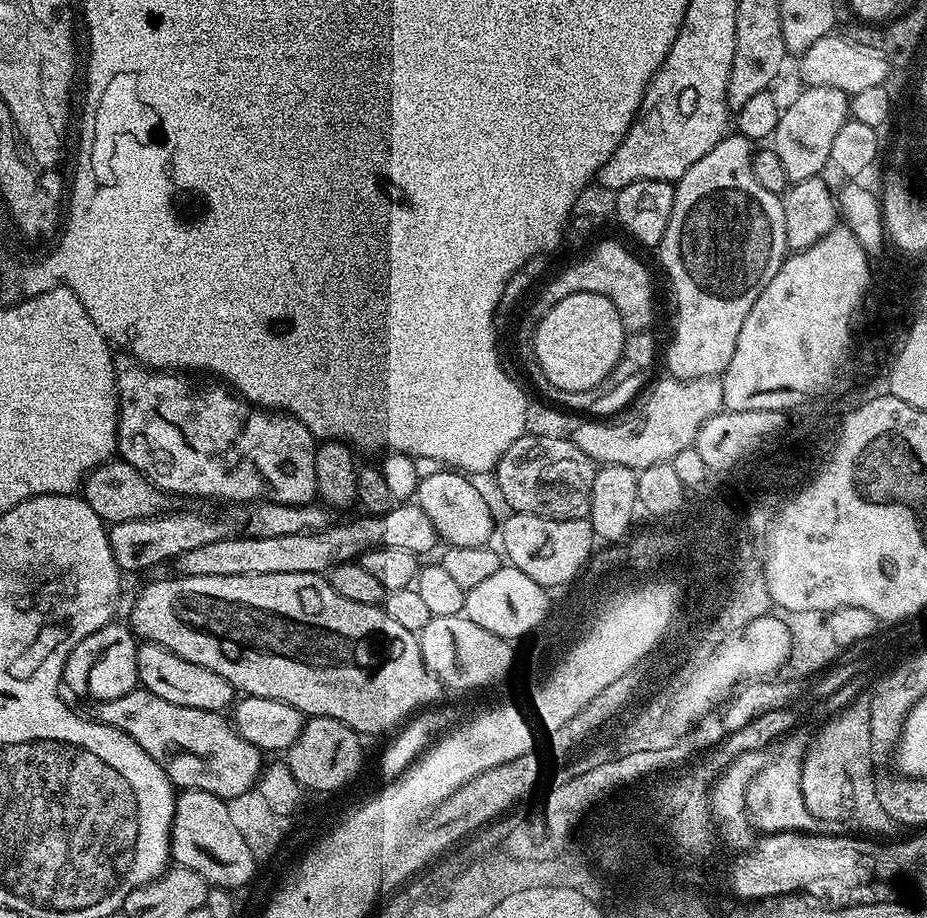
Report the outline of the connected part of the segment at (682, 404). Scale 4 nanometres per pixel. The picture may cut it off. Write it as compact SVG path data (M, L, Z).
M703 376L697 380L660 380L652 388L648 401L640 408L637 416L624 420L621 424L601 422L592 418L589 424L580 424L571 440L597 465L613 464L627 468L649 468L655 464L672 461L682 450L693 447L700 427L710 417L725 411L722 398L722 379Z

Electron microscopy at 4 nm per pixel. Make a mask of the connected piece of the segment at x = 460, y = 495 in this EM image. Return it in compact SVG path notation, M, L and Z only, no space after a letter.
M439 468L421 477L417 484L414 502L434 524L437 537L449 547L473 547L488 545L496 523L490 510L476 491L471 479L455 469Z

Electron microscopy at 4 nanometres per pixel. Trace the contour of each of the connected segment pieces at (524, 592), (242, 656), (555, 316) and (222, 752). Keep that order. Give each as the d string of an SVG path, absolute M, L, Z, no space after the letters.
M501 566L490 574L479 586L467 589L464 593L464 610L462 615L470 618L477 626L482 626L482 630L490 630L490 634L498 634L503 640L519 641L519 636L531 637L536 627L546 618L550 601L549 589L543 588L534 578L529 578L527 574L522 574L522 570L511 566Z
M311 572L310 574L250 574L249 576L176 574L173 577L173 580L156 580L141 590L140 597L132 604L130 627L133 633L141 641L157 644L186 658L186 662L194 662L198 666L206 666L206 670L214 670L214 674L222 674L222 678L226 678L226 682L230 682L237 693L281 700L294 706L308 718L314 716L334 718L350 726L357 734L388 731L391 733L399 729L413 714L435 705L441 699L439 696L440 692L442 693L442 685L436 677L430 675L428 667L424 664L417 633L406 630L399 622L394 622L394 618L390 618L390 614L386 614L383 607L350 602L350 598L342 598L342 594L334 594L334 590L323 575Z
M573 290L570 298L562 298L540 319L532 348L534 360L551 383L566 391L590 391L614 371L625 339L624 323L610 298Z
M143 686L122 694L122 698L97 700L87 707L91 719L114 726L134 738L134 742L138 742L138 746L162 766L177 789L202 790L235 802L239 796L257 787L266 764L265 757L260 749L239 736L227 715L194 710L194 706L174 706L174 702L158 698L158 694Z

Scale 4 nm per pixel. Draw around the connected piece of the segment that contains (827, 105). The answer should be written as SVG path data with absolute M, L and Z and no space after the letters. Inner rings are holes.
M808 86L793 98L781 111L774 133L774 147L789 181L795 182L821 175L830 161L834 137L850 119L850 96L830 86ZM776 140L776 141L775 141Z

